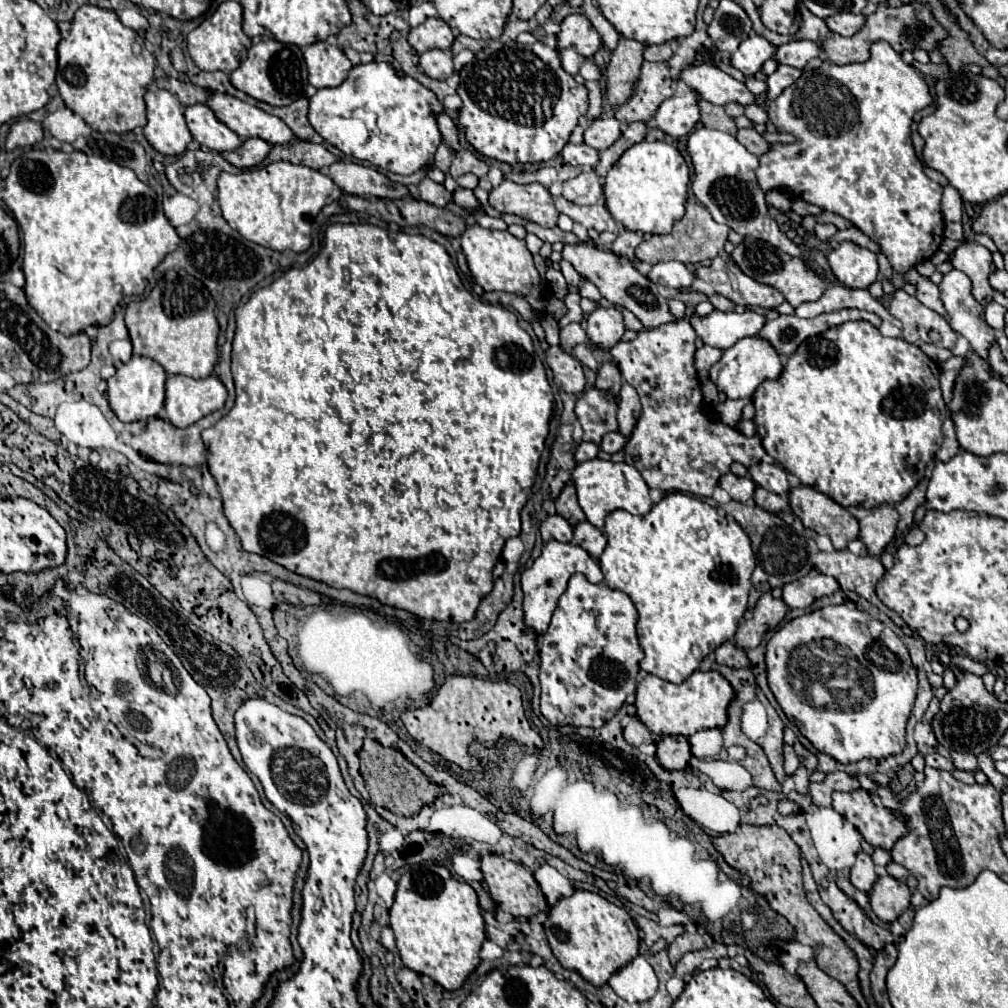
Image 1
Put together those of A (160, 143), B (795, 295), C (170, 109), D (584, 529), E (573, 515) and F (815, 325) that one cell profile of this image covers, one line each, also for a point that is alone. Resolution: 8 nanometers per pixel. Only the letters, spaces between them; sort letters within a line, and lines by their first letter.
A C
B
D
E
F

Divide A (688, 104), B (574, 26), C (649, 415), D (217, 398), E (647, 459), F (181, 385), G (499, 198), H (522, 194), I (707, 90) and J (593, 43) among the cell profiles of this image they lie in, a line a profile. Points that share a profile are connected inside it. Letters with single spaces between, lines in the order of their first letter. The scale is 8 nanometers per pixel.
A
B J
C E
D F
G H
I

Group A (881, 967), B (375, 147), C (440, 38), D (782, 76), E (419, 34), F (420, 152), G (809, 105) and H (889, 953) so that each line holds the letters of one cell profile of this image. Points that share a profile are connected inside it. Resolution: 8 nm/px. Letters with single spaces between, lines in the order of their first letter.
A H
B F
C E
D
G

